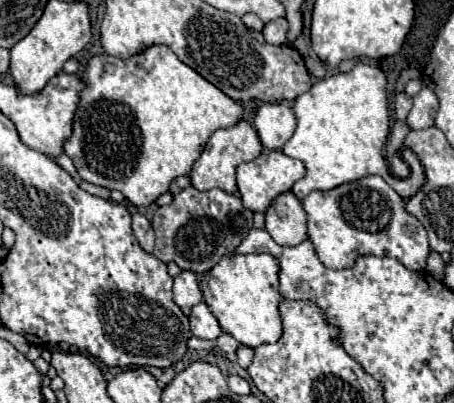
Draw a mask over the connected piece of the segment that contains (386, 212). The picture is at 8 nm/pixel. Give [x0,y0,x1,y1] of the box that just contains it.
[303,176,431,270]

